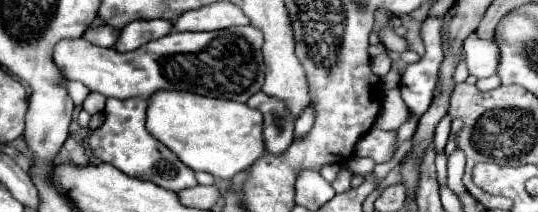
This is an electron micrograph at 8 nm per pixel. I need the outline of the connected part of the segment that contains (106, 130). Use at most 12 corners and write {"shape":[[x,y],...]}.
{"shape":[[107,98],[91,152],[179,192],[195,172],[145,128],[149,100]]}

